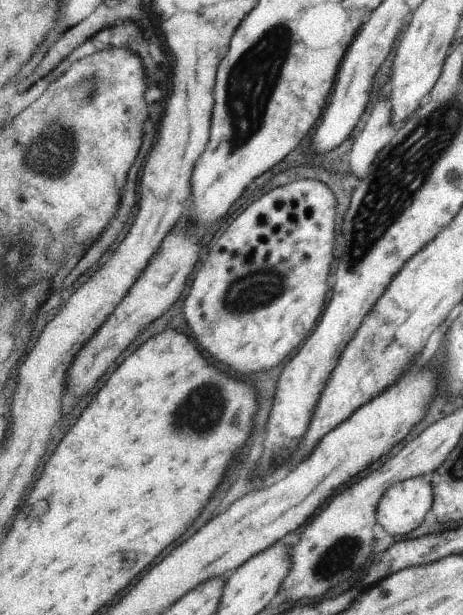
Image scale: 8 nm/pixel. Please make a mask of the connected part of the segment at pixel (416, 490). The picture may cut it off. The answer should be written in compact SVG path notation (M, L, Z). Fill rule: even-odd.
M410 477L388 488L376 517L382 529L392 537L402 537L416 529L435 505L435 487L424 477Z

